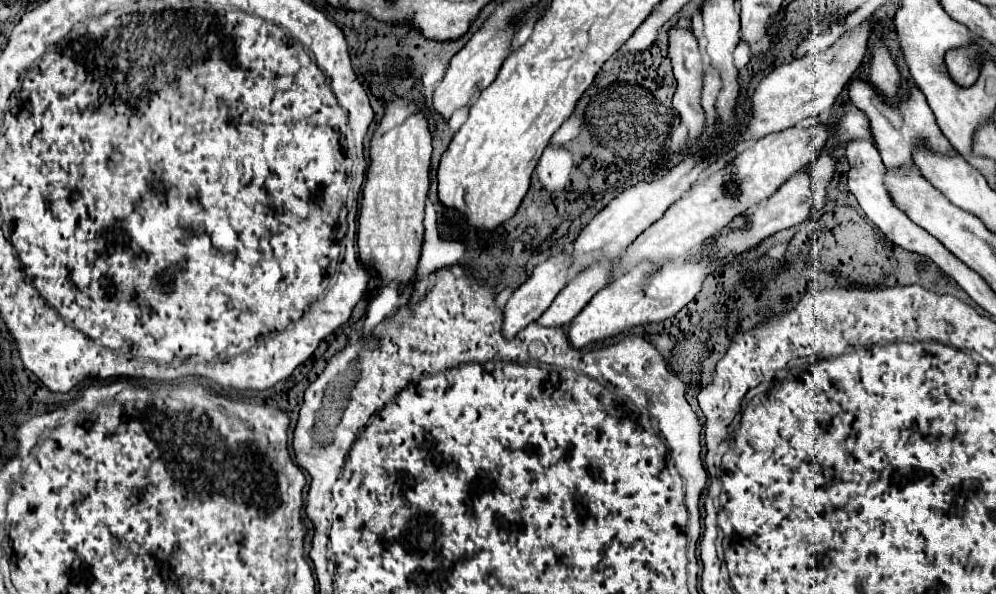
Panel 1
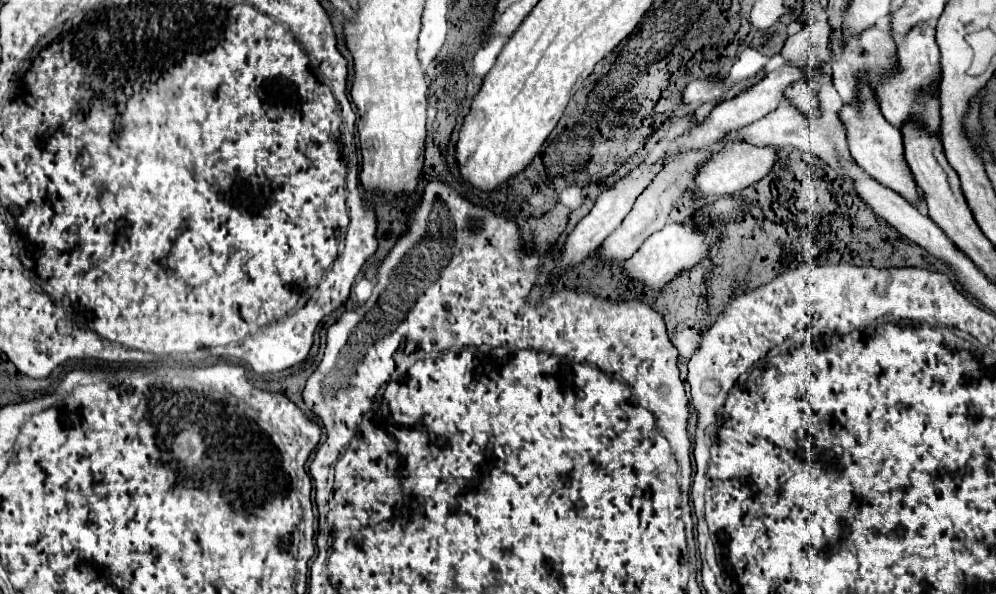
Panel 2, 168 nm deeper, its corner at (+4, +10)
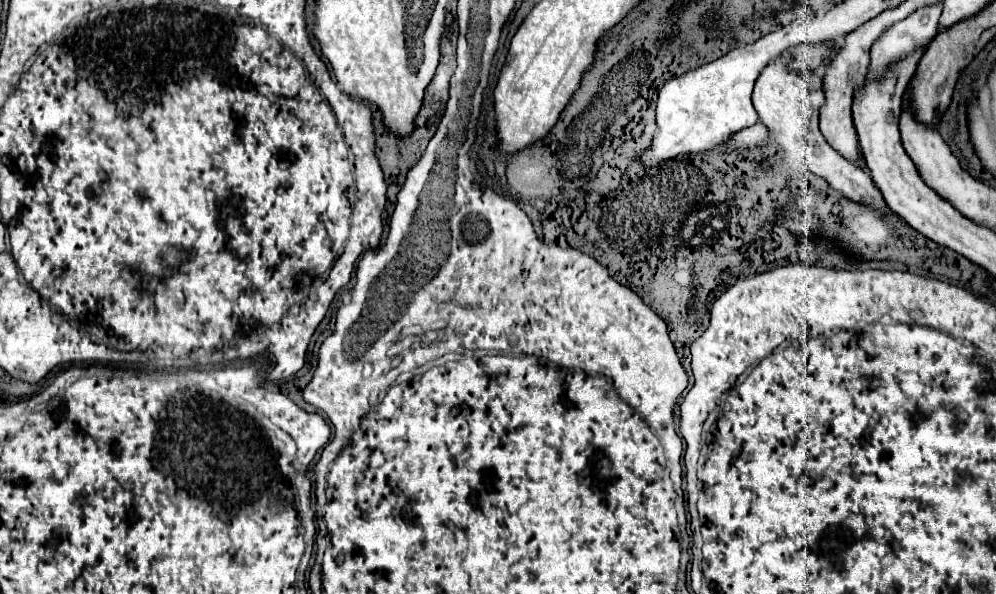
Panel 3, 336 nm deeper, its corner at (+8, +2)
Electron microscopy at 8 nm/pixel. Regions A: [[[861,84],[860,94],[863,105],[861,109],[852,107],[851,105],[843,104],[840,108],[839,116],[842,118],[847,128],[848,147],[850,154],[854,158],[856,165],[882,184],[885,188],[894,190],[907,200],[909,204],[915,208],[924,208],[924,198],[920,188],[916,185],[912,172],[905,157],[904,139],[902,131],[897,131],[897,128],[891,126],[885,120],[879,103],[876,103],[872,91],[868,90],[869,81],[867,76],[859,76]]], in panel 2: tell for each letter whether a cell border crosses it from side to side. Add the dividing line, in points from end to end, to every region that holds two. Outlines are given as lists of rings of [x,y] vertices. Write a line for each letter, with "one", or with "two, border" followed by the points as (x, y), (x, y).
A: one

